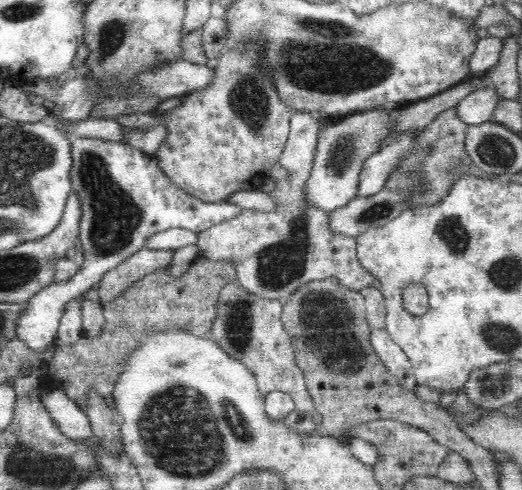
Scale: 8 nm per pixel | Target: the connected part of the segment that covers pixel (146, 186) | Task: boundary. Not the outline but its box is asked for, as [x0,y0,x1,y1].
[16,137,244,353]

